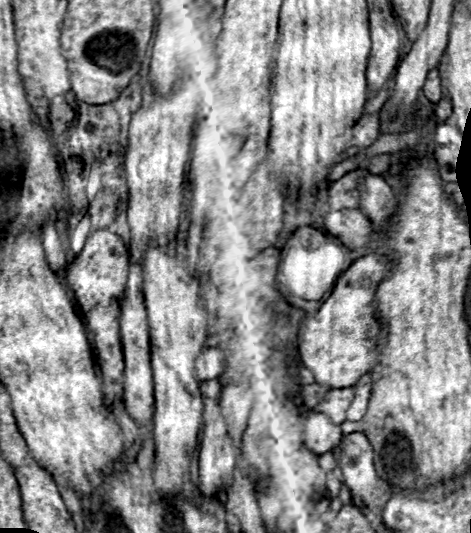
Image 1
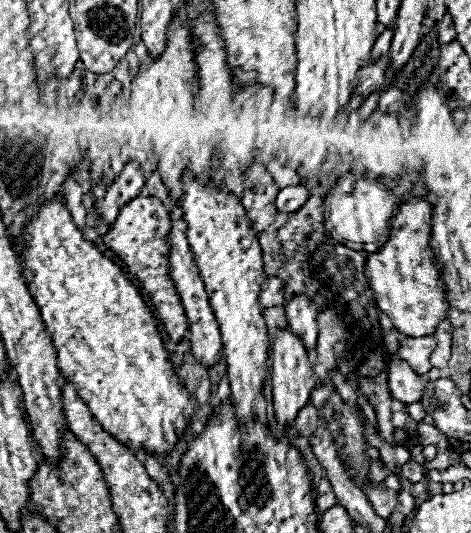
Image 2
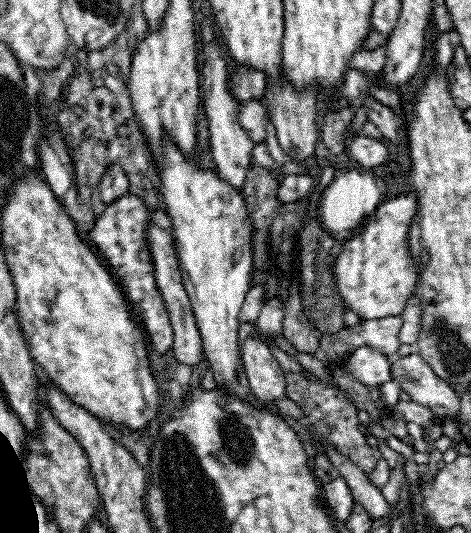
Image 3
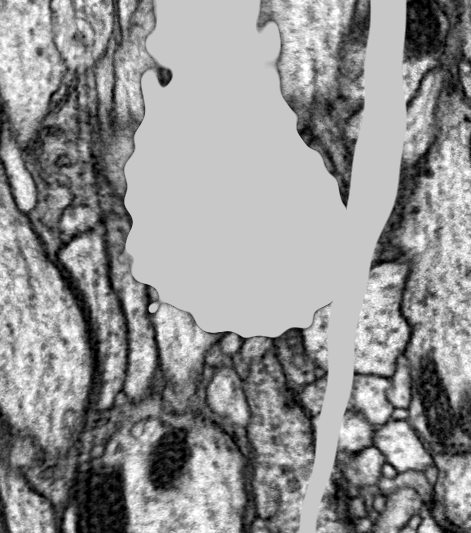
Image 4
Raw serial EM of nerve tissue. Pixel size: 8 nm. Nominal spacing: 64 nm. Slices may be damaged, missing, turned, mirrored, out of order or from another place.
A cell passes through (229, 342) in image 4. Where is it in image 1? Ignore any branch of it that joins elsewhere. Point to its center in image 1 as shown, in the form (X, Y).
(211, 363)

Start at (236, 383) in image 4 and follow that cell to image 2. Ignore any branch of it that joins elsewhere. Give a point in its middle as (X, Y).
(293, 377)

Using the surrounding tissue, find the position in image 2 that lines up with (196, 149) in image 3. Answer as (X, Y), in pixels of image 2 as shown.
(207, 152)

